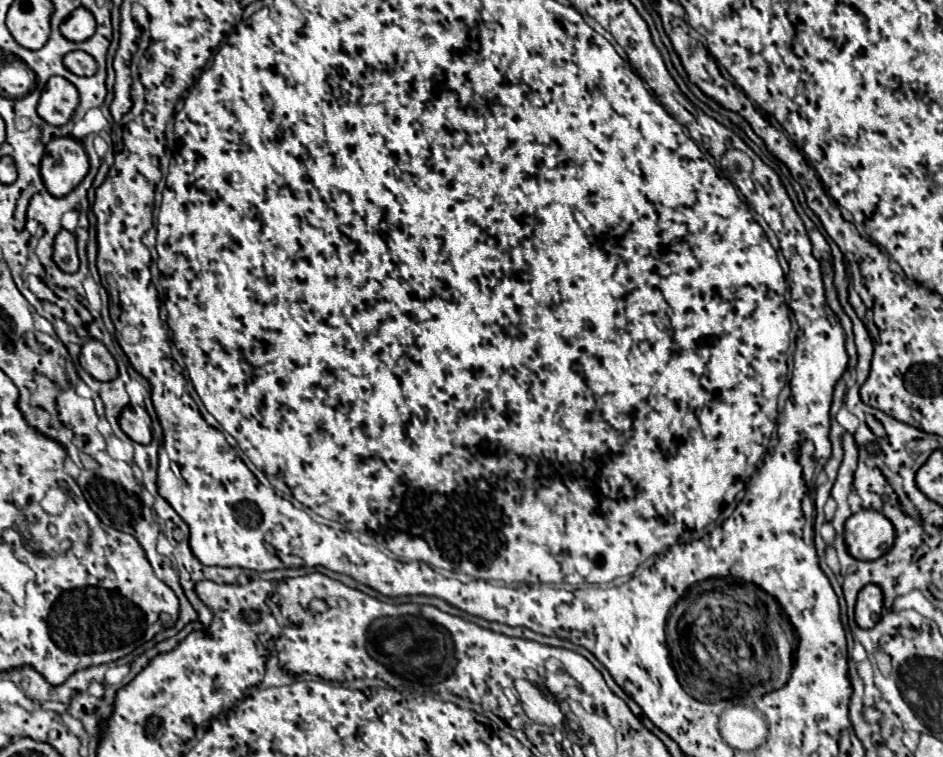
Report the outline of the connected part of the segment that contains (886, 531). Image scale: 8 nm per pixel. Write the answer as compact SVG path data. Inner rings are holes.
M860 509L844 525L846 549L860 561L882 557L894 545L892 523L874 509Z

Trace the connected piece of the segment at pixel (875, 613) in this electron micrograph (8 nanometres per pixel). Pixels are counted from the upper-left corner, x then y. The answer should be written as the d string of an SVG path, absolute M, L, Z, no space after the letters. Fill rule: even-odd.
M866 585L860 593L858 593L858 601L856 601L856 623L862 629L870 629L876 625L876 621L882 615L882 605L884 605L884 597L878 585Z

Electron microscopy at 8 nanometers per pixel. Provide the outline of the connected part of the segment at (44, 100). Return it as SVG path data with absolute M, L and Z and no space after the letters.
M52 77L40 97L38 115L52 127L62 127L74 115L78 107L78 91L64 77Z

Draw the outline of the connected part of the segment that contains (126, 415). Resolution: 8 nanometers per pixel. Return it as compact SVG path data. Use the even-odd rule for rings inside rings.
M128 405L120 415L122 431L136 443L150 443L152 441L152 423L150 415L140 405Z

